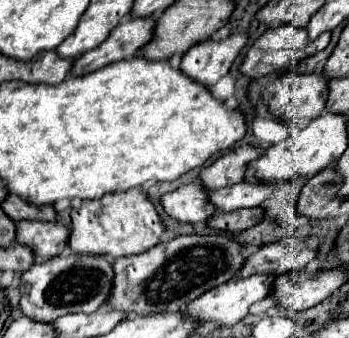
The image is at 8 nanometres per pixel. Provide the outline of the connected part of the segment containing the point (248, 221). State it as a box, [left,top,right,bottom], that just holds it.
[207,207,263,235]

